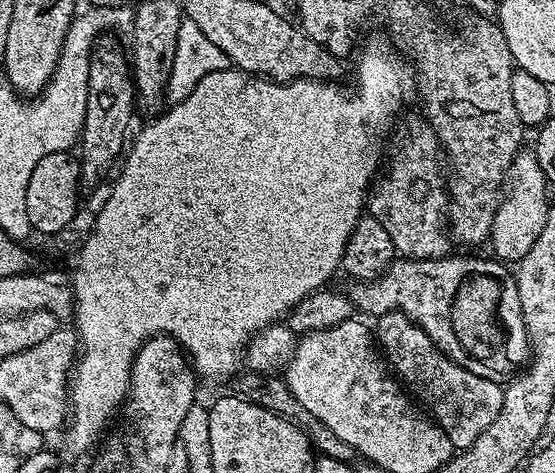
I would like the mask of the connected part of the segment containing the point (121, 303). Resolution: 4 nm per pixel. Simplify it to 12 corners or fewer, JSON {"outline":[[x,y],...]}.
{"outline":[[407,60],[202,77],[131,140],[70,278],[68,443],[136,350],[201,380],[321,290]]}

